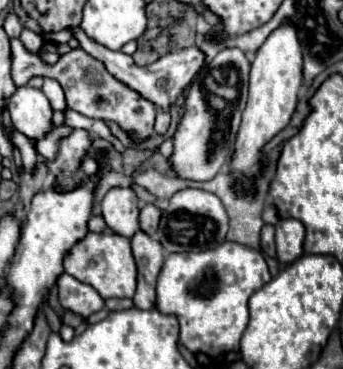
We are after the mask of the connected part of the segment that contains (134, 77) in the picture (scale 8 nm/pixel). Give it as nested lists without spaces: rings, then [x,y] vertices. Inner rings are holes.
[[[69,27],[67,31],[79,41],[81,49],[87,51],[91,57],[99,59],[115,79],[119,79],[123,85],[127,85],[129,89],[137,91],[141,97],[145,97],[157,109],[163,109],[163,111],[169,111],[177,103],[177,99],[183,95],[183,91],[187,89],[187,85],[193,81],[193,77],[197,75],[197,71],[201,69],[203,59],[205,59],[205,55],[197,47],[189,47],[189,49],[181,49],[177,53],[167,53],[167,55],[159,57],[155,63],[151,63],[147,67],[137,67],[133,63],[131,55],[125,55],[121,51],[111,51],[111,49],[99,45],[97,41],[93,41],[91,37],[87,37],[85,31],[81,31],[81,27]]]

